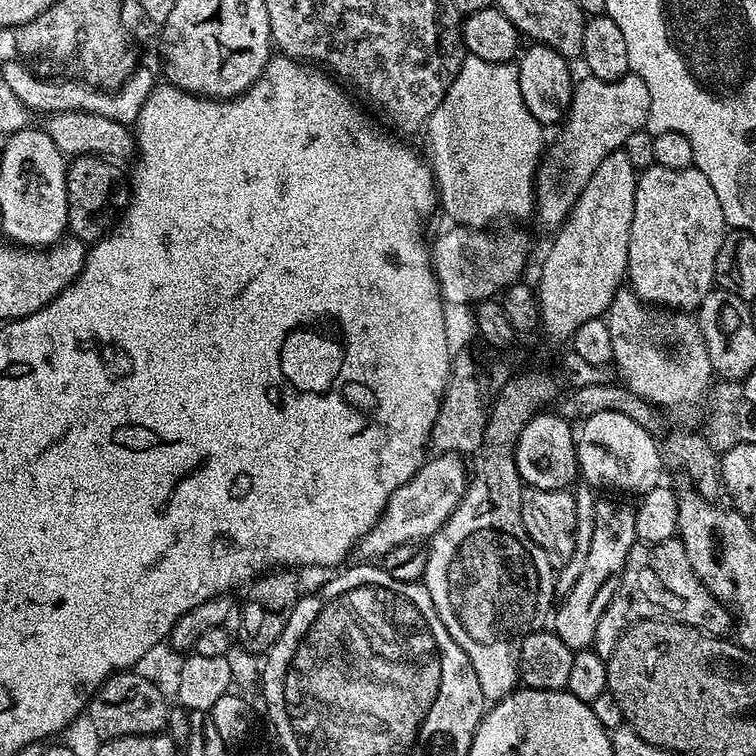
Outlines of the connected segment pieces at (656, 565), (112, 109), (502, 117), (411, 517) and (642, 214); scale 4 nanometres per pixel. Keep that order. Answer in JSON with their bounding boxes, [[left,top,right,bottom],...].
[[592,538,734,662],[2,59,154,125],[426,55,546,229],[354,452,469,561],[627,164,726,310]]

